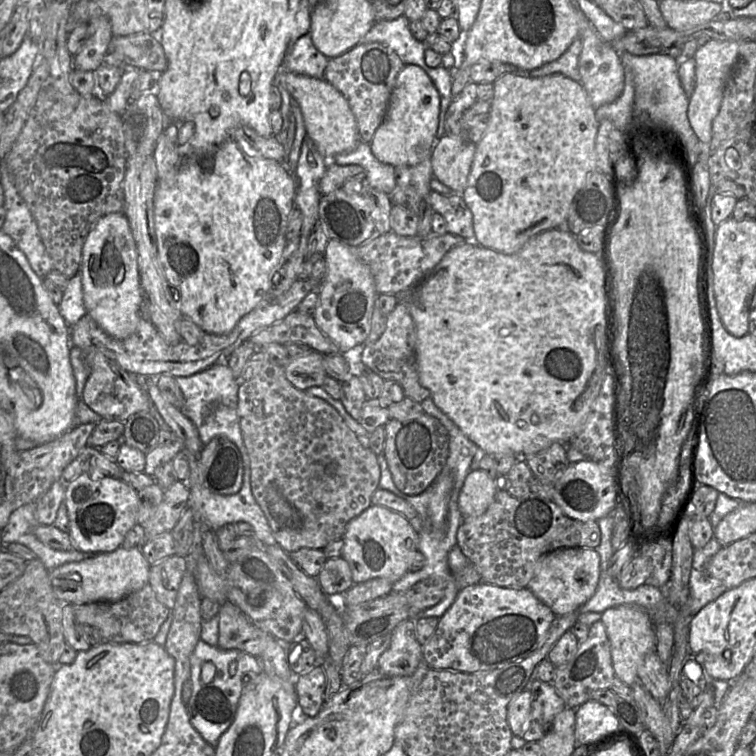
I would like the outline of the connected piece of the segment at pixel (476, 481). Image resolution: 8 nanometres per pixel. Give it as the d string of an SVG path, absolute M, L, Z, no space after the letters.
M479 468L471 471L465 479L459 495L459 509L463 518L484 513L494 500L497 490L497 479L492 479L486 471Z

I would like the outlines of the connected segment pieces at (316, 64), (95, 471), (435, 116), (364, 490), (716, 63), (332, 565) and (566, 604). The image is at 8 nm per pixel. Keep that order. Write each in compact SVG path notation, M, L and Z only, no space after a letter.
M307 33L290 47L282 68L300 75L323 78L328 61L329 59L314 45L310 33Z
M88 445L63 470L61 480L64 483L68 483L81 474L120 478L122 472L123 470L116 463L115 459L103 455L98 448Z
M414 64L405 65L398 74L391 93L386 115L379 125L370 143L374 156L382 163L392 165L407 165L413 167L421 162L432 150L440 115L440 95L428 74Z
M268 360L252 379L240 382L238 390L238 415L243 441L250 458L250 482L252 494L263 511L271 528L273 537L284 551L295 552L301 548L323 549L329 543L343 539L348 523L370 507L373 493L379 488L380 466L377 455L359 442L356 434L349 428L339 412L325 400L310 396L297 389L286 378L284 368Z
M710 39L692 57L695 60L695 89L690 98L687 116L697 137L705 146L711 142L712 123L719 113L726 81L737 61L738 48L738 41Z
M343 557L327 558L317 581L327 596L345 593L354 584L351 568Z
M559 548L543 555L536 565L528 589L556 616L576 611L595 594L601 573L601 559L596 549Z

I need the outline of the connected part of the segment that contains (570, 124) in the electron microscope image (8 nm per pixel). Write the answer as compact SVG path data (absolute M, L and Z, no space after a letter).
M505 73L493 83L493 88L494 96L490 101L489 125L483 138L476 144L475 156L468 176L467 186L463 192L463 198L473 215L475 233L473 241L485 248L490 248L504 254L514 254L536 234L565 226L575 196L585 185L589 175L598 170L595 143L599 121L596 118L596 109L590 102L582 84L561 73L535 78L517 73Z

